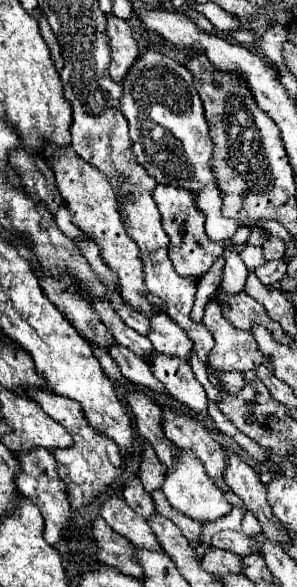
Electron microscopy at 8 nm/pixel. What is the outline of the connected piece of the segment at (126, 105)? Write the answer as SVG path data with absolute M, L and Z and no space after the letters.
M146 52L130 68L122 88L124 94L120 110L128 118L130 138L134 142L132 150L136 152L136 158L158 184L180 186L196 194L196 204L206 214L206 234L214 242L224 242L226 266L220 286L228 294L244 292L250 270L244 266L240 256L234 252L234 246L230 244L238 224L230 218L224 218L220 212L222 196L216 188L216 178L210 168L214 146L208 134L208 124L204 120L202 100L192 84L192 74L176 60L170 60L158 52Z

